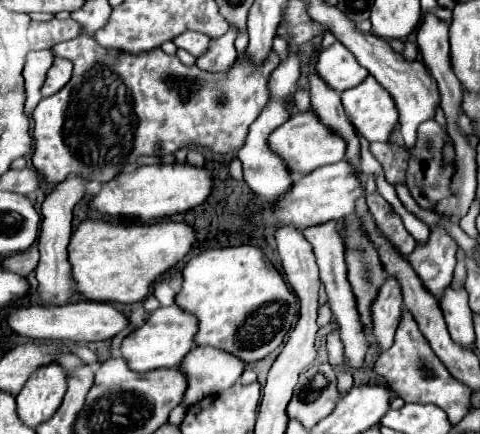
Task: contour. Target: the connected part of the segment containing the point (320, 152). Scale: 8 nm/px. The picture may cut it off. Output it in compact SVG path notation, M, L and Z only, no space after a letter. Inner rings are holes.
M309 108L307 112L295 112L287 124L279 126L269 136L269 144L279 156L283 156L283 160L287 162L289 170L295 176L303 176L307 172L313 172L315 168L321 168L321 166L335 164L335 162L343 160L345 158L345 148L347 148L347 142L335 130L325 126L319 120L319 116L313 112L313 108Z

